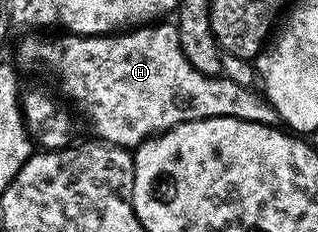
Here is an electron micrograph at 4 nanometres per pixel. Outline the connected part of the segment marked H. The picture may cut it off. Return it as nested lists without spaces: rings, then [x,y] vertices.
[[[150,23],[140,27],[130,28],[128,31],[118,32],[116,35],[102,35],[100,37],[78,37],[76,35],[57,35],[61,37],[25,37],[17,45],[17,57],[25,65],[34,65],[37,69],[46,69],[46,71],[61,84],[62,91],[85,112],[85,117],[89,120],[89,129],[97,136],[94,138],[96,138],[98,142],[107,145],[118,145],[130,151],[136,150],[137,146],[142,145],[147,138],[158,133],[165,133],[168,129],[174,129],[177,125],[182,125],[188,121],[211,119],[212,117],[234,117],[235,119],[254,121],[255,123],[263,123],[264,125],[278,124],[279,118],[277,112],[270,107],[268,101],[265,100],[260,92],[235,83],[230,77],[224,75],[208,77],[199,71],[195,71],[195,67],[191,67],[191,63],[187,63],[187,59],[183,55],[183,47],[181,46],[176,24],[161,24],[162,23]]]

